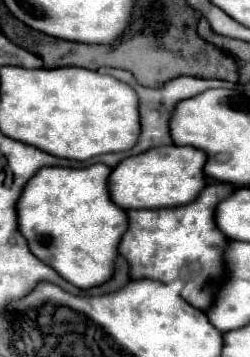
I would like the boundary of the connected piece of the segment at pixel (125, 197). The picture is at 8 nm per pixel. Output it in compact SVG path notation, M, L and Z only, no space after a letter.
M158 146L144 154L124 158L108 178L110 200L122 208L172 208L192 202L206 186L206 154L192 146Z

